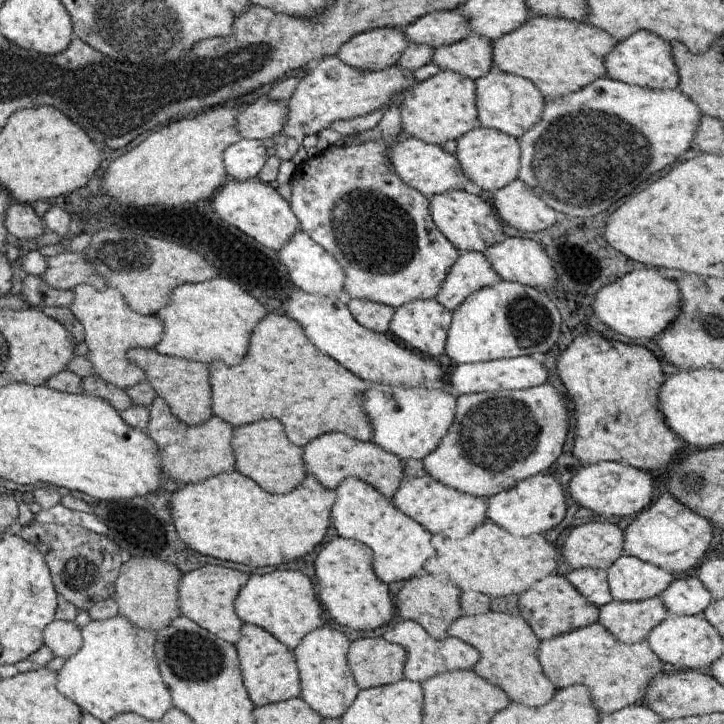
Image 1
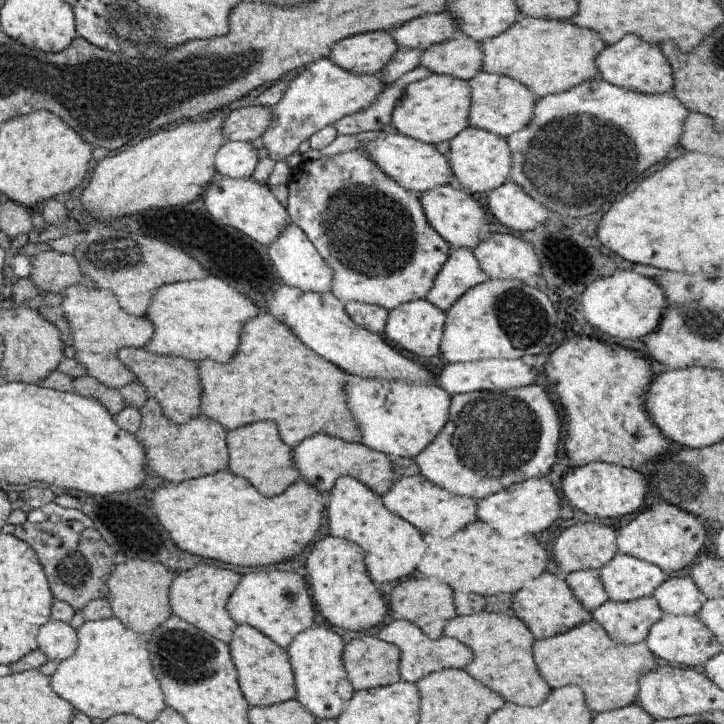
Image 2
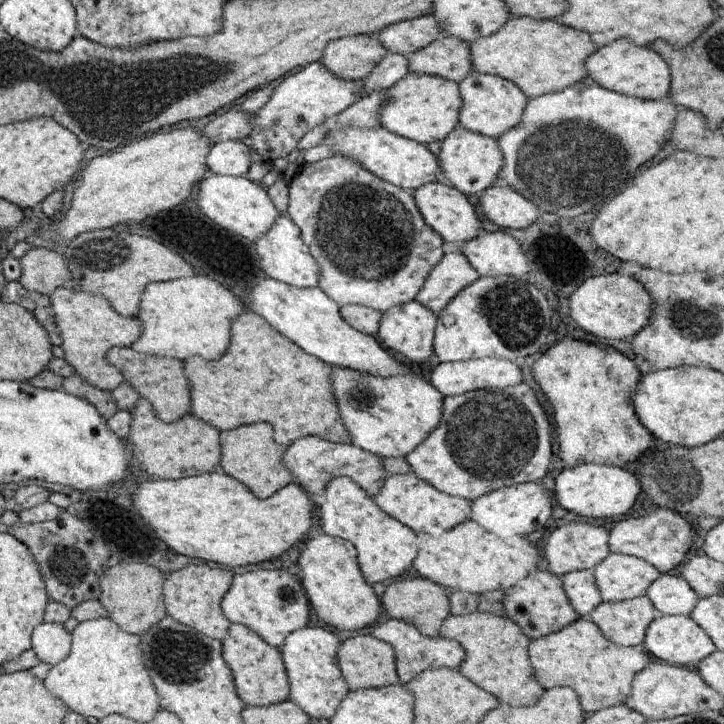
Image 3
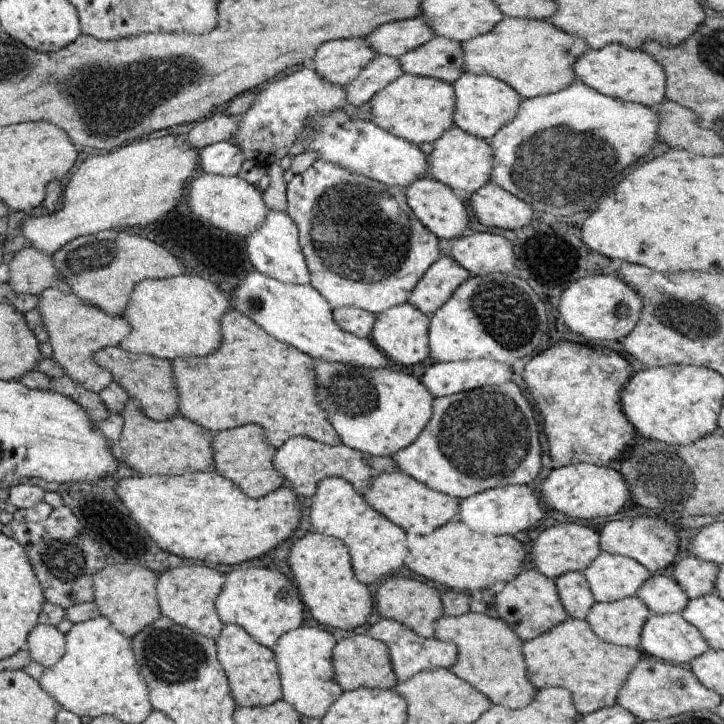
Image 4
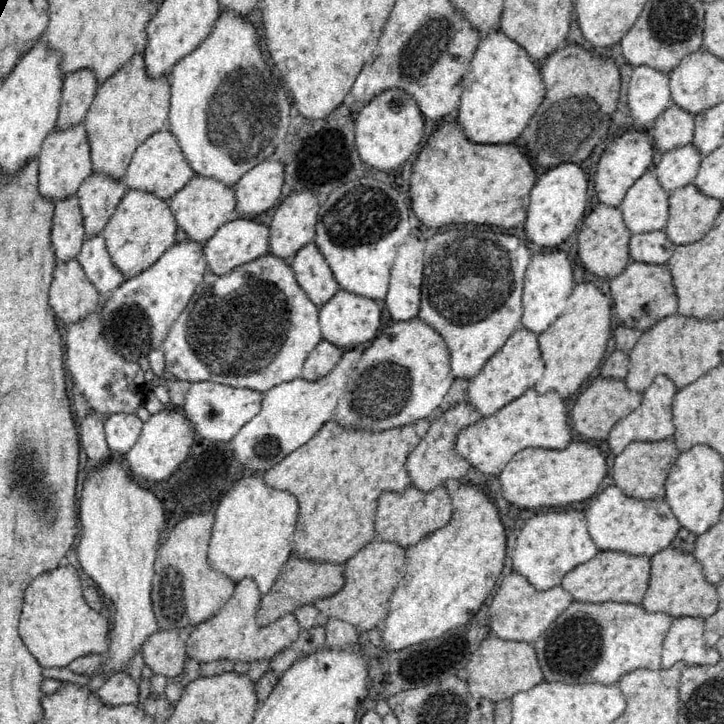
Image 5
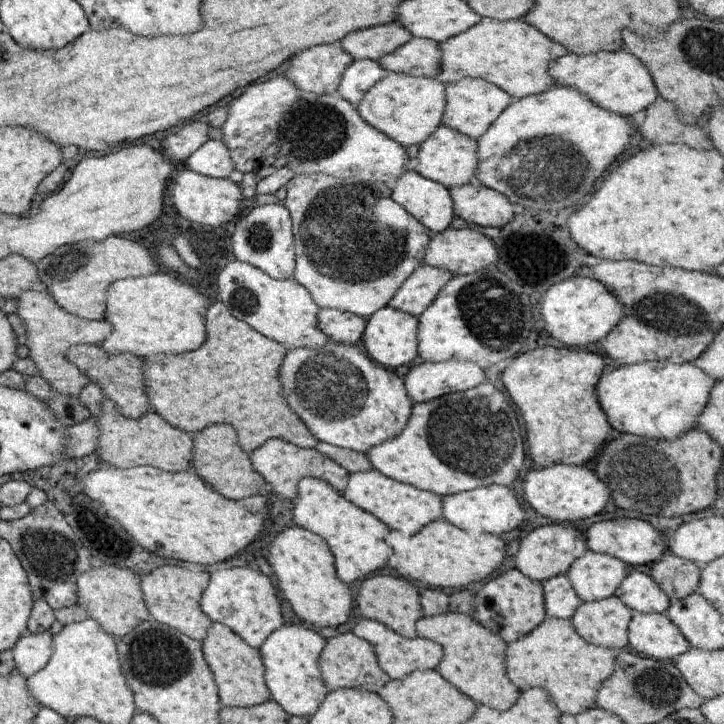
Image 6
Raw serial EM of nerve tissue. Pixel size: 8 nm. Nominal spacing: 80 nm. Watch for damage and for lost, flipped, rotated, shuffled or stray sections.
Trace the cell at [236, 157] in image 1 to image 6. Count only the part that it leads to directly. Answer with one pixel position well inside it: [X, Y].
[212, 160]

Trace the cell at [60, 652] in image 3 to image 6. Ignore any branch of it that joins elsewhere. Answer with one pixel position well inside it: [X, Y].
[33, 652]

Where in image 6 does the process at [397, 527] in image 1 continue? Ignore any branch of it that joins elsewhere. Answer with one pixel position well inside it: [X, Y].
[357, 538]

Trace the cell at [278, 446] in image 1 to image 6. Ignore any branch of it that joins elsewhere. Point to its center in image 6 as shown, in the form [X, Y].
[227, 468]

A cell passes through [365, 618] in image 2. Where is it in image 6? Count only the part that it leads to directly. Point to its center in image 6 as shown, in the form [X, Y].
[305, 568]

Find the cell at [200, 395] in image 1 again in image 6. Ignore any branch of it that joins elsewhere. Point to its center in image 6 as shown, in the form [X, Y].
[121, 377]

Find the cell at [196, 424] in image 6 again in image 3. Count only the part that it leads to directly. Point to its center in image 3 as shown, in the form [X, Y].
[264, 378]

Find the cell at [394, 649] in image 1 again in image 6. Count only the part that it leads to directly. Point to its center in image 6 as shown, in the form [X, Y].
[347, 662]

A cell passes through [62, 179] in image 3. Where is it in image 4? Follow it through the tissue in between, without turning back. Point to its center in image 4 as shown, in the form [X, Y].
[19, 162]

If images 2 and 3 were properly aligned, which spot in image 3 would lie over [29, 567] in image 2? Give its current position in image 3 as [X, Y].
[29, 567]

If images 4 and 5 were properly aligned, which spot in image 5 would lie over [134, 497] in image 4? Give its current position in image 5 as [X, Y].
[412, 622]

